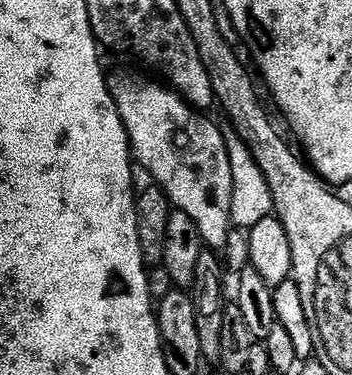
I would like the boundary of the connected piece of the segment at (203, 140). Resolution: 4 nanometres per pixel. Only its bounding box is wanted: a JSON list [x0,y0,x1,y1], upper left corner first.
[107,74,233,248]

